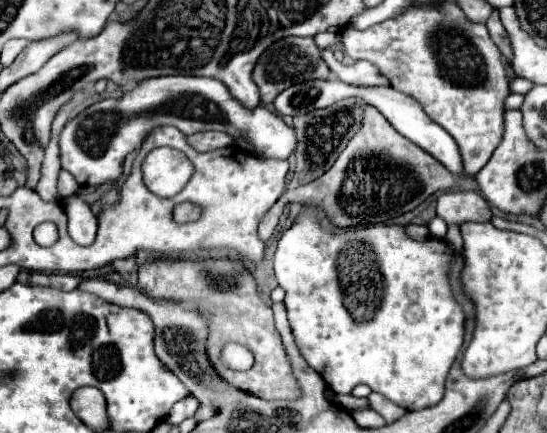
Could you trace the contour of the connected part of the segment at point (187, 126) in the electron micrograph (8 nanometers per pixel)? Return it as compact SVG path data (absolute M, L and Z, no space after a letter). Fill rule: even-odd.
M159 76L139 82L119 100L101 100L67 122L59 138L61 168L71 172L81 186L117 180L123 172L125 156L143 142L155 126L175 126L183 134L219 130L233 140L245 140L265 158L289 158L297 146L293 128L289 128L279 114L263 106L245 108L231 96L223 82L203 76Z

